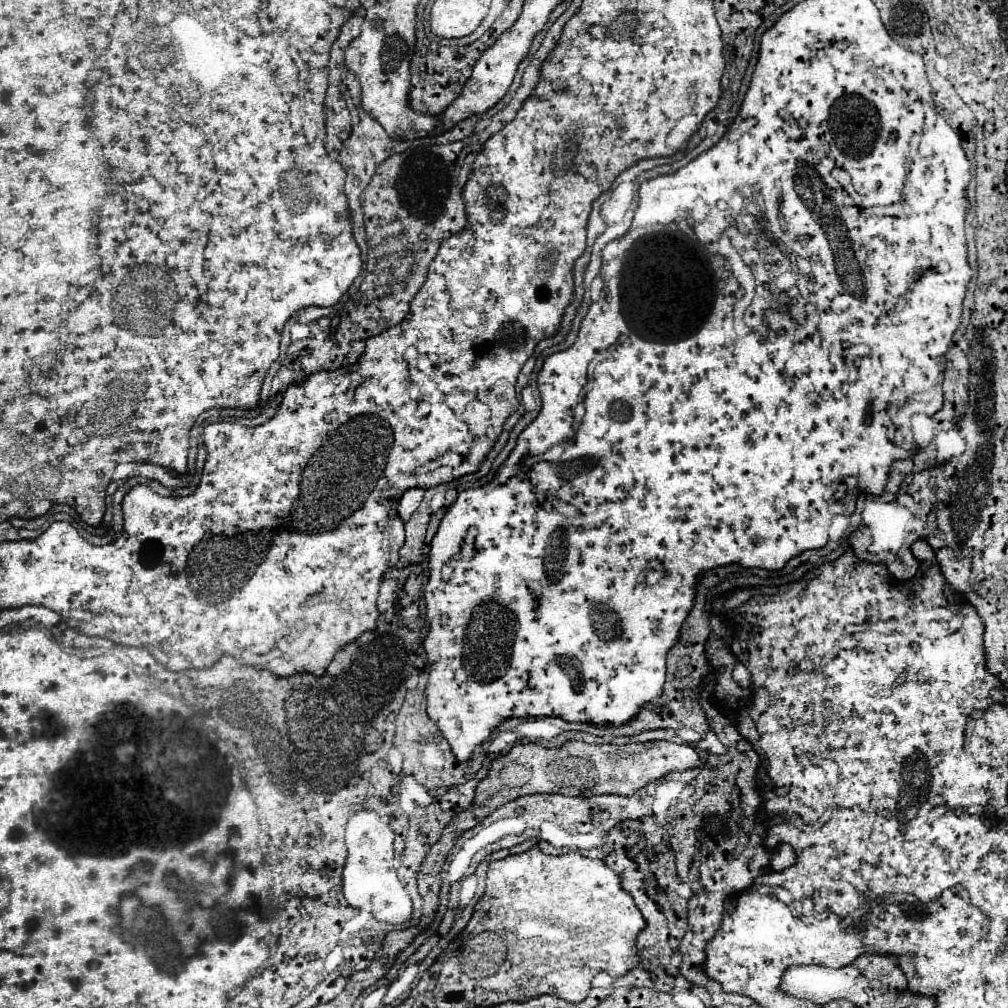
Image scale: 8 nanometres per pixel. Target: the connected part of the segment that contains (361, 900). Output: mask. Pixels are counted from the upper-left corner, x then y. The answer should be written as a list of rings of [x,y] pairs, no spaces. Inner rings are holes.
[[[360,811],[346,825],[346,863],[342,869],[342,891],[350,907],[372,913],[382,923],[406,923],[412,919],[412,901],[394,869],[394,831],[374,811]]]

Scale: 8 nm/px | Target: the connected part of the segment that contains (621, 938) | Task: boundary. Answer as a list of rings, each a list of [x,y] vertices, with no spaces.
[[[538,847],[492,861],[486,873],[486,891],[474,907],[470,921],[490,921],[490,917],[506,917],[506,921],[526,921],[526,933],[510,937],[506,945],[518,953],[518,973],[530,977],[530,999],[550,993],[570,1003],[580,1003],[588,997],[590,981],[596,973],[606,971],[612,977],[626,975],[640,961],[636,937],[646,927],[646,921],[636,907],[632,895],[624,891],[622,879],[600,859],[588,859],[580,853],[546,855]]]

